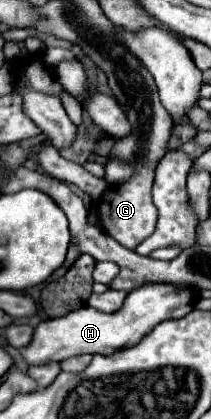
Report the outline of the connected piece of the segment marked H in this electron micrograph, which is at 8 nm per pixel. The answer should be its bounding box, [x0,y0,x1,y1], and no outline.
[21,286,195,366]

